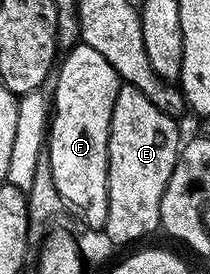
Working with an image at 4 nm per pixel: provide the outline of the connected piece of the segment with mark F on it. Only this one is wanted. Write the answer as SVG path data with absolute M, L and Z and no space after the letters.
M77 43L63 54L55 74L56 98L50 101L50 124L46 138L46 150L50 159L50 168L54 175L54 184L58 195L64 203L76 208L76 213L97 231L103 230L108 210L108 136L110 135L110 119L114 111L114 99L118 99L121 79L106 63L106 58L98 55L94 47Z

